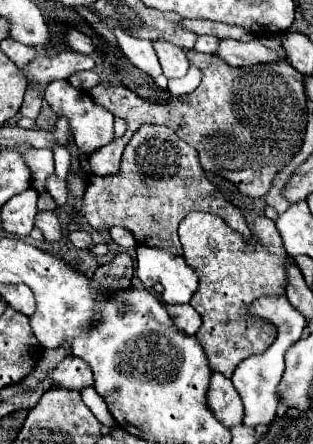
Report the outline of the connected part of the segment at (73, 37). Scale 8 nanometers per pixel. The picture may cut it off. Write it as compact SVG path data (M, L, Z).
M70 30L68 36L66 36L66 42L68 42L70 48L76 50L76 52L82 52L82 54L92 54L92 52L96 52L96 46L92 44L92 40L90 40L86 34L78 32L78 30Z

